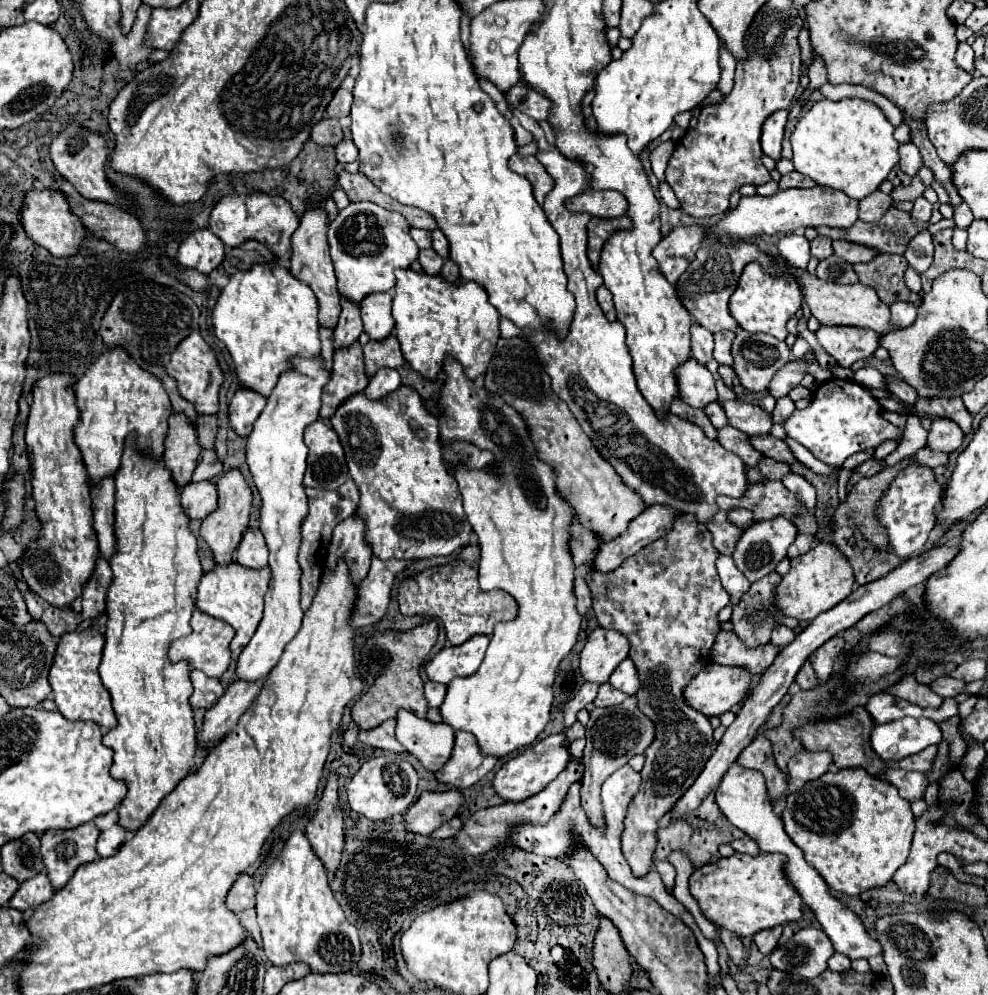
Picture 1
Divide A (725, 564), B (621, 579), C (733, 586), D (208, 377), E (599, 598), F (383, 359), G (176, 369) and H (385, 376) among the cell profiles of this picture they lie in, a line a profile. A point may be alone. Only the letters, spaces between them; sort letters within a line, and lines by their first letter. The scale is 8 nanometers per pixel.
A C
B E
D G
F
H

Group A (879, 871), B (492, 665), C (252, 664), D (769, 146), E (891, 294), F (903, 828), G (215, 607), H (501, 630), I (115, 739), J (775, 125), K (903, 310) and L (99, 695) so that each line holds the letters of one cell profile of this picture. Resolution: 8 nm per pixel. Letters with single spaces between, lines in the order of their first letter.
A F
B H
C
D J
E
G
I
K
L

